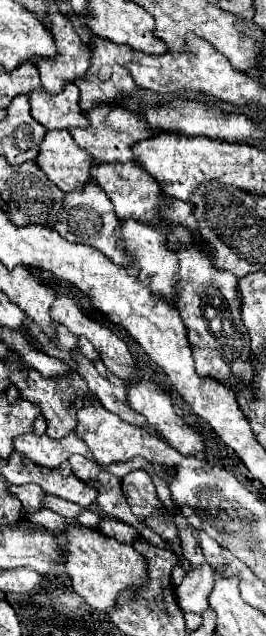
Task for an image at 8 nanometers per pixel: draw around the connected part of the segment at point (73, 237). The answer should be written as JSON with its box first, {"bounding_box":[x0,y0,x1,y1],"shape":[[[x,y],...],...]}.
{"bounding_box":[53,182,129,266],"shape":[[[93,182],[85,184],[85,190],[81,192],[71,192],[65,194],[65,208],[63,212],[57,216],[57,222],[53,226],[63,238],[67,238],[69,242],[77,242],[77,244],[89,244],[95,246],[97,250],[101,250],[109,260],[113,260],[119,266],[127,266],[129,258],[125,258],[123,254],[123,246],[119,242],[119,228],[121,228],[121,220],[117,218],[111,200],[107,198],[105,190]]]}

